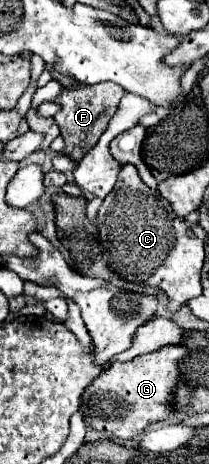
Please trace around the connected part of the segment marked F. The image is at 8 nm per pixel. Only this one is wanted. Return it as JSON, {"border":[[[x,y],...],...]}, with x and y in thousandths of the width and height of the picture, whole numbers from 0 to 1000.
{"border":[[[306,192],[287,200],[268,222],[287,222],[297,235],[287,235],[287,244],[258,248],[258,261],[278,265],[287,287],[316,304],[316,330],[335,330],[354,343],[392,343],[402,317],[440,317],[450,308],[469,308],[469,300],[498,287],[517,261],[555,244],[565,222],[574,222],[593,200],[603,196],[536,196],[536,209],[392,209],[373,192],[335,192],[335,196]]]}

